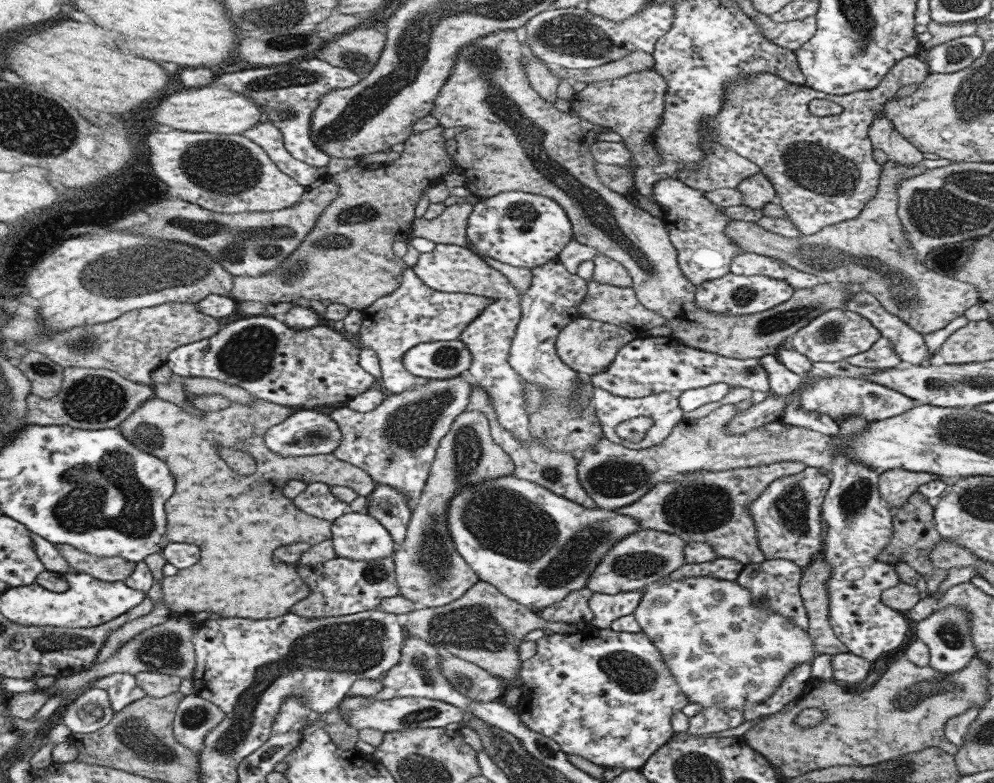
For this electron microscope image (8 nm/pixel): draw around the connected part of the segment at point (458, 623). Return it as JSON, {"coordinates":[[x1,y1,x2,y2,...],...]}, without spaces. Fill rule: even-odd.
{"coordinates":[[479,580,460,598,438,608,416,609,399,615,399,623,406,634,433,644,437,650,450,653,478,665,494,676,506,680,506,685,519,683,519,646,523,638,532,631,548,628,554,633,572,634,577,627,565,622,548,622,538,612,516,603,502,594,489,582]]}

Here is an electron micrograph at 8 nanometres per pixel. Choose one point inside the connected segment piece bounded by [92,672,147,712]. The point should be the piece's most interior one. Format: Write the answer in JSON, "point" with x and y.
{"point":[122,688]}

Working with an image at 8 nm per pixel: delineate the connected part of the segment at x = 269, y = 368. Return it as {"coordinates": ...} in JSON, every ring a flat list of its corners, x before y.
{"coordinates":[[246,316,226,324,216,335,176,348,168,354,166,365,172,373,183,378,204,377,221,380,228,386,240,386,254,397,284,407,301,409,332,408,334,404,348,404,357,395,377,388,380,377,368,374,359,364,361,350,328,326,316,328,288,328,273,316]]}

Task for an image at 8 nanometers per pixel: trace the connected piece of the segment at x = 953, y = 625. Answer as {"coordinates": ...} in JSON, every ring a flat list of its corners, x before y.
{"coordinates":[[950,606,944,609,937,608,924,620,916,622,916,636,918,640,926,643,929,648,929,665,942,674,953,674,966,666,975,656,975,646,971,639,971,618,969,612,962,607]]}

